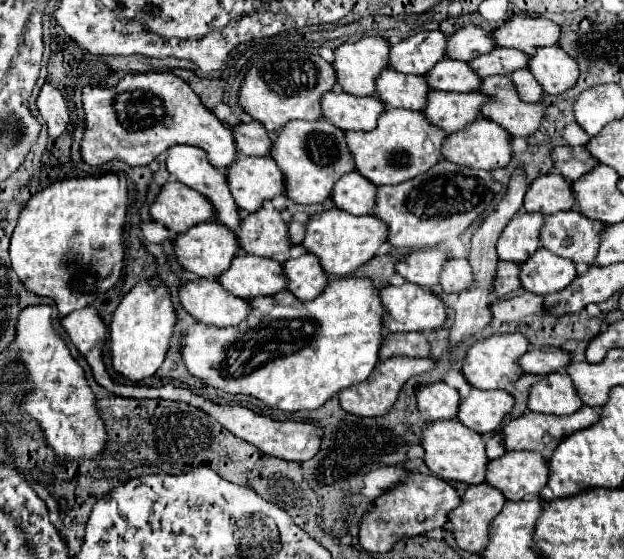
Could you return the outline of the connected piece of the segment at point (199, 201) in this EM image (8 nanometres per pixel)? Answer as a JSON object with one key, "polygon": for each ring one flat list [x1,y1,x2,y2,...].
{"polygon":[[167,181,151,205,151,217,173,233,185,233,197,223,215,221,215,209,213,203,195,189,179,181]]}

